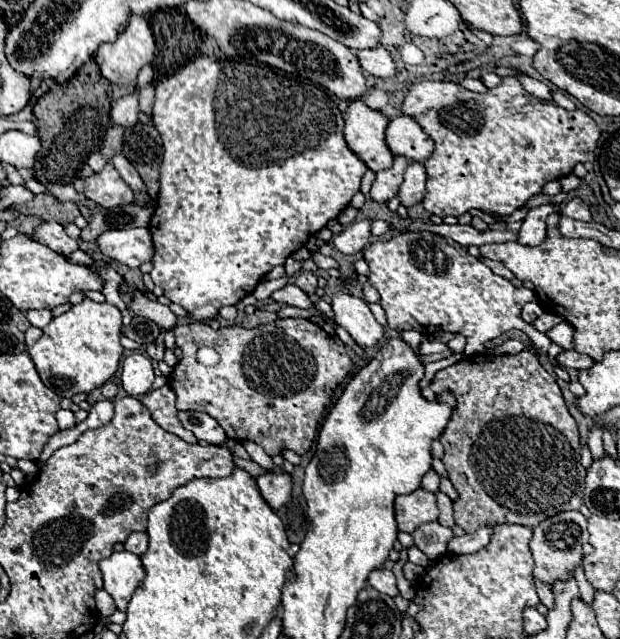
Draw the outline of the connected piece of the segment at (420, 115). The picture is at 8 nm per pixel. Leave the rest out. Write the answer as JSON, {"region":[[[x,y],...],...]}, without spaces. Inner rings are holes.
{"region":[[[503,77],[501,85],[485,93],[473,93],[451,81],[417,81],[405,95],[403,113],[411,115],[435,141],[435,151],[425,161],[429,181],[423,199],[425,211],[445,217],[459,217],[471,209],[511,215],[521,209],[529,197],[539,195],[551,179],[567,177],[577,163],[595,159],[601,129],[581,109],[567,111],[553,101],[543,101],[527,93],[517,77]]]}

